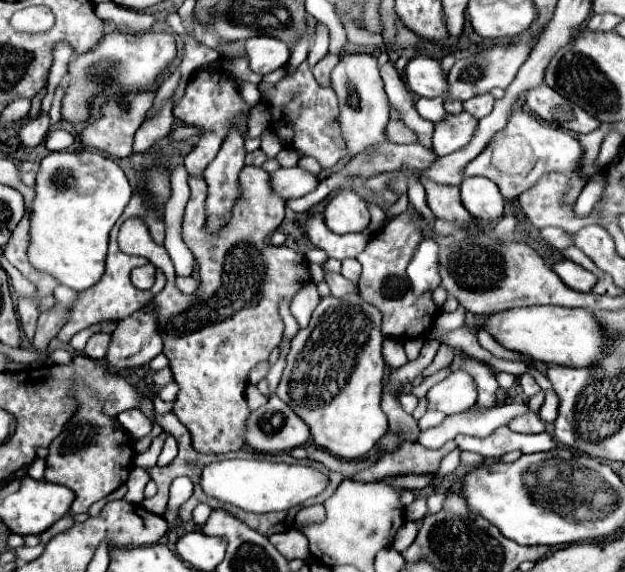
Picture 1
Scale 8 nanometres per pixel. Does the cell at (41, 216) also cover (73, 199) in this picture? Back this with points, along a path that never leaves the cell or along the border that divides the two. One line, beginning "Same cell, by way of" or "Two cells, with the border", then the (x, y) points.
Same cell, by way of (59, 206)

